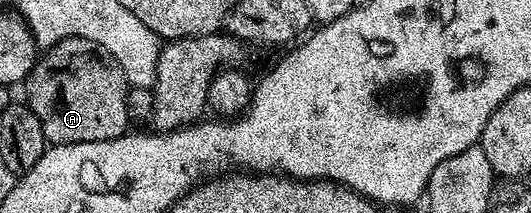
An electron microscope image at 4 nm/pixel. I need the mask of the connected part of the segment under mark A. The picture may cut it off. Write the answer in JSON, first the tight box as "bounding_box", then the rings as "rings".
{"bounding_box":[25,36,130,145],"rings":[[[71,36],[47,49],[38,59],[31,74],[25,80],[25,101],[34,110],[38,122],[42,125],[45,141],[49,145],[81,144],[82,142],[106,142],[129,131],[130,121],[126,114],[126,94],[129,90],[128,80],[122,66],[98,42],[86,38]]]}

